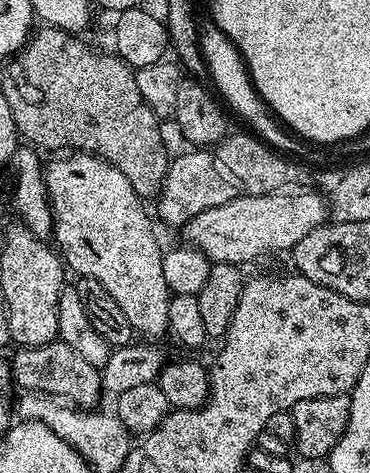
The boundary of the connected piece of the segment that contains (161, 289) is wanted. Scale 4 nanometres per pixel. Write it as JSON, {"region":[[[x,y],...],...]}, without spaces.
{"region":[[[64,153],[49,158],[44,169],[45,189],[48,203],[52,208],[52,235],[58,254],[64,260],[69,272],[77,271],[80,277],[92,277],[94,281],[118,301],[118,309],[126,313],[133,332],[140,337],[165,334],[168,331],[168,301],[170,292],[166,277],[162,277],[162,257],[164,251],[156,240],[156,231],[152,228],[152,219],[148,216],[140,195],[134,193],[130,181],[114,169],[99,155],[83,153]]]}

